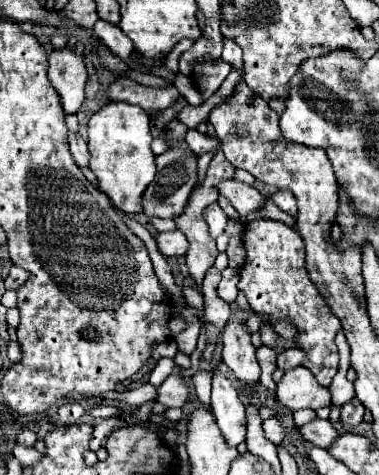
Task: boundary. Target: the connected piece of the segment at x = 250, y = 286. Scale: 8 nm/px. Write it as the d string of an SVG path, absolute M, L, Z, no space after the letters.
M257 219L245 225L243 245L247 257L239 269L239 291L245 293L253 311L263 315L269 323L289 321L297 327L295 343L301 351L305 351L305 361L301 365L307 367L323 387L329 387L339 365L335 333L341 327L341 321L309 279L303 239L293 227L281 221Z

